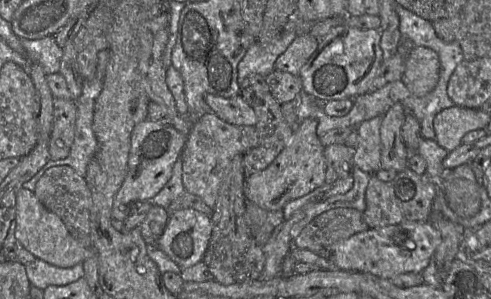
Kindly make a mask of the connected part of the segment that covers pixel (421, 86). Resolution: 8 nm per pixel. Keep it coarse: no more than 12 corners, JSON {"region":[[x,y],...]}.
{"region":[[414,47],[402,81],[416,97],[436,87],[438,54]]}

